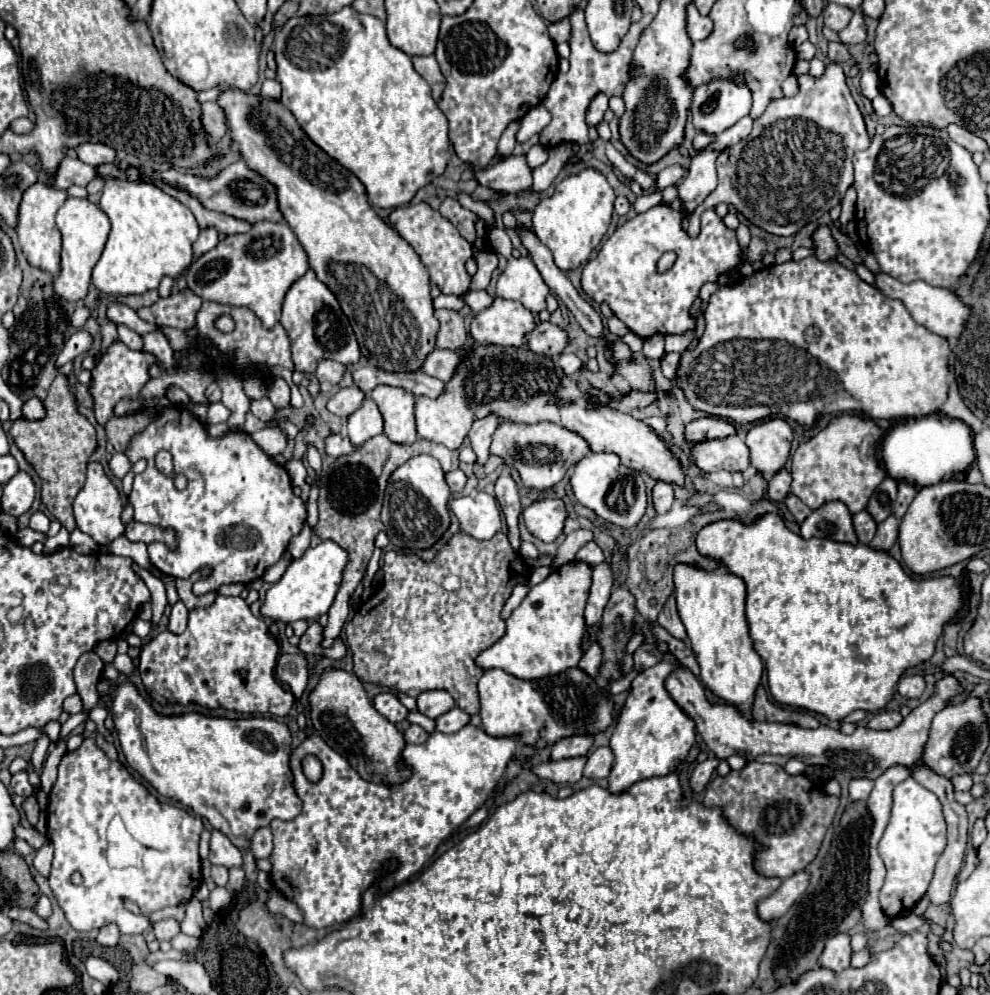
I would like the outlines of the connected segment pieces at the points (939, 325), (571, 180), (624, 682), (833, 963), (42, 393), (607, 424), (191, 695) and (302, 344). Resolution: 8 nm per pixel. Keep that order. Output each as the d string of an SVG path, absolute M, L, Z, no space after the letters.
M886 272L874 274L874 280L876 280L876 288L884 296L900 300L906 306L906 310L910 312L910 316L918 324L926 326L930 332L934 332L938 336L944 336L944 338L958 338L958 334L962 334L962 322L966 322L966 306L954 292L944 290L944 288L934 288L934 286L930 286L926 282L902 284L902 282L898 282L896 278L892 278Z
M586 168L580 174L568 176L556 184L556 192L536 206L532 214L534 234L544 246L550 248L560 270L570 272L590 258L592 250L600 244L608 230L614 198L614 190L608 180L598 170Z
M633 669L628 675L626 675L621 680L612 682L611 694L616 695L624 691L628 691L631 685L632 680L637 676L637 672Z
M836 934L830 938L818 958L818 966L828 968L832 972L842 972L850 966L850 936Z
M16 250L16 256L24 272L24 280L20 286L18 302L12 308L16 322L10 328L10 358L8 358L8 370L2 370L2 378L22 402L28 402L30 398L44 400L52 380L62 370L56 368L56 358L62 352L68 338L76 332L76 328L70 324L76 304L68 304L64 298L60 298L52 288L54 278L30 266L20 250Z
M474 344L458 362L454 376L444 384L444 392L438 398L416 396L414 412L418 436L444 444L450 450L462 446L474 418L494 414L512 422L548 420L582 436L592 452L614 452L620 456L620 462L632 470L646 472L652 478L670 484L684 484L684 474L674 452L648 424L608 406L606 402L588 408L590 402L598 402L598 396L582 392L574 378L566 376L552 358L534 354L528 348Z
M218 596L208 608L194 608L188 616L188 628L176 636L168 630L150 638L140 652L140 676L148 694L164 704L196 702L206 708L228 708L240 714L262 714L262 716L286 716L294 704L294 694L288 686L276 680L276 662L280 646L268 632L262 618L252 616L248 604L240 596Z
M308 270L286 292L282 304L282 326L290 338L294 368L300 372L314 372L318 362L326 358L342 364L356 364L360 358L360 348L348 318L342 314L336 296L316 278L314 270Z

